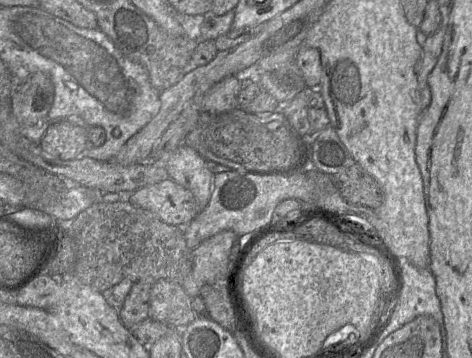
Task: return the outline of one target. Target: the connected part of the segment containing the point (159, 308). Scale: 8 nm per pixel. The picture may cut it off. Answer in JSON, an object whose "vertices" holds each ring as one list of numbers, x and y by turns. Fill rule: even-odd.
{"vertices":[[167,279,157,280,150,291,149,319,183,329,194,319,192,298,183,287]]}

